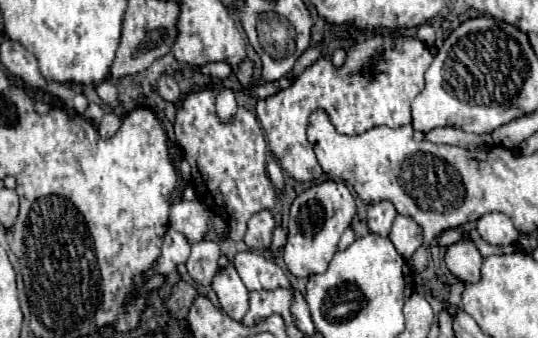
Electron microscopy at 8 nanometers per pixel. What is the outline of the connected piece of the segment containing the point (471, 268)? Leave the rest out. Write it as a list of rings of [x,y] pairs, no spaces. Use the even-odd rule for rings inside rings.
[[[463,234],[461,240],[451,244],[445,252],[445,264],[449,272],[463,282],[477,282],[481,278],[483,256],[479,254],[475,242],[469,234]]]

